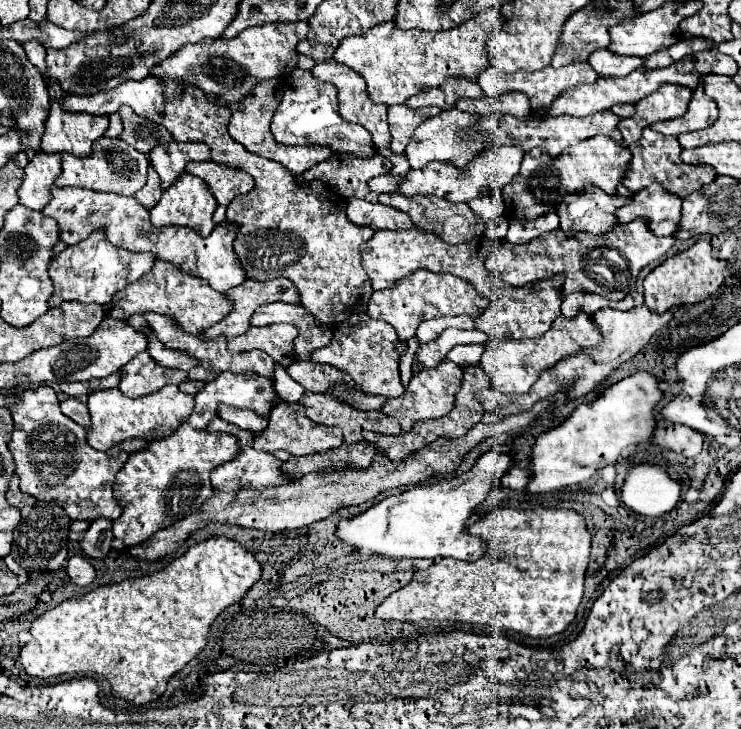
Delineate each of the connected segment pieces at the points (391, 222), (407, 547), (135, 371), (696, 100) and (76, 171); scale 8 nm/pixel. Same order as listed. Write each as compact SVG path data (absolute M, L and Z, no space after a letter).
M350 198L346 206L346 216L350 222L358 226L370 226L372 230L410 230L412 220L408 214L384 206L384 204L372 204L368 200Z
M486 452L478 458L478 464L456 478L448 478L436 484L414 486L412 490L388 496L374 504L356 518L340 520L338 538L354 544L360 552L374 552L388 558L460 558L478 560L486 554L488 544L484 538L472 536L466 530L466 520L472 516L486 496L500 484L502 476L510 470L512 458L502 452Z
M148 352L136 354L124 368L120 368L122 380L118 390L128 398L140 398L152 392L158 392L166 384L182 384L186 382L186 372L160 368L154 360L150 360Z
M700 86L700 92L696 92L696 96L692 96L692 102L688 106L688 112L676 120L668 120L664 124L654 124L652 128L660 134L668 134L668 136L680 136L684 132L694 132L694 130L702 130L708 128L710 124L714 124L718 118L718 108L716 102L704 94L704 88Z
M102 136L92 146L92 156L88 156L88 158L62 154L62 174L54 180L54 184L90 188L90 190L100 190L100 192L116 192L122 196L134 196L146 184L146 170L148 170L148 158L144 154L132 150L130 144L120 142L118 138Z

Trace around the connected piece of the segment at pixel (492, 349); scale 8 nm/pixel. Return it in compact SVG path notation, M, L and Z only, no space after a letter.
M580 312L574 318L558 316L552 328L540 336L540 338L530 338L530 340L488 340L486 350L482 354L480 366L486 370L486 374L492 380L492 386L500 392L506 394L526 394L532 384L540 378L540 374L552 364L560 362L564 356L576 354L580 350L592 348L602 340L600 330L596 330L594 322L590 316Z

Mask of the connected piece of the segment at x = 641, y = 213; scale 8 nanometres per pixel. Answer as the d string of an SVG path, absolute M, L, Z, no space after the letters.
M650 184L648 188L634 194L634 198L618 208L616 222L628 224L636 218L644 218L654 236L670 236L676 232L676 222L680 220L682 200L664 192L660 184Z

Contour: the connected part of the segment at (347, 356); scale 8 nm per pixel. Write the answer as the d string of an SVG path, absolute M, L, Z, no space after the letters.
M366 312L354 314L348 320L344 320L332 336L332 342L316 352L312 352L312 362L330 364L346 374L352 376L352 380L366 392L374 396L386 396L386 398L400 398L404 394L404 386L400 382L398 372L398 358L406 352L406 344L398 340L396 332L388 322L372 320Z

